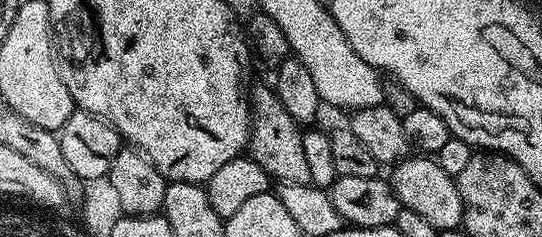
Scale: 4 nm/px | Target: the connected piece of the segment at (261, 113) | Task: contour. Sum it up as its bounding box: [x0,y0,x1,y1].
[247,86,311,185]

